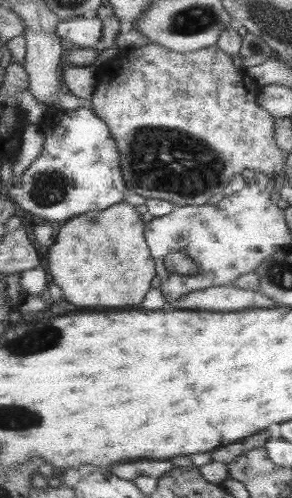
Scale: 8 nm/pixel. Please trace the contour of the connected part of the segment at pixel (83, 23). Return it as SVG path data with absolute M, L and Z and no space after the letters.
M99 16L87 19L77 17L61 20L57 26L57 36L68 39L76 48L89 48L97 46L103 38L104 24Z

